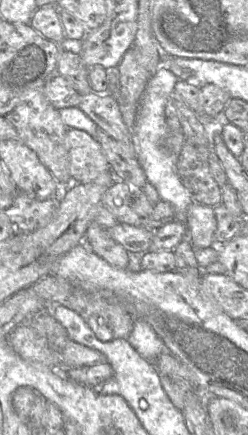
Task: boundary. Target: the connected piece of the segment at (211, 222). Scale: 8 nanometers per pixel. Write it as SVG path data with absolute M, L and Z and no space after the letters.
M192 203L186 211L185 225L189 241L194 248L209 248L213 246L216 231L214 207Z

